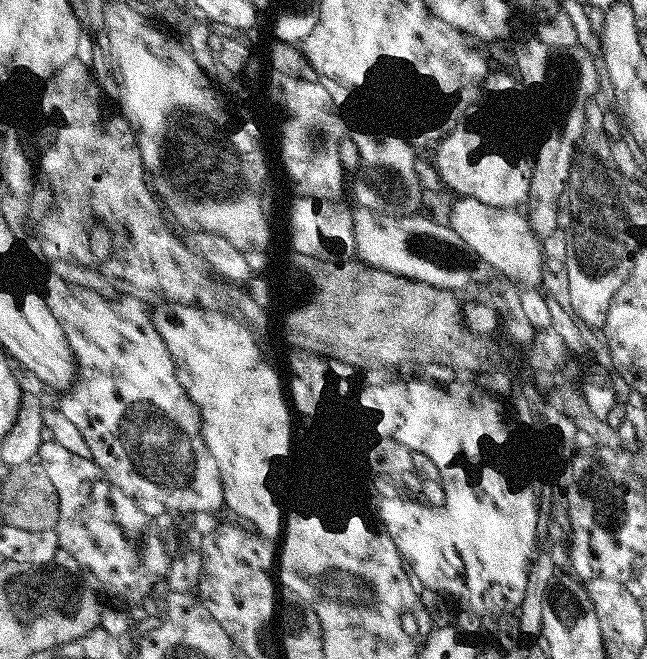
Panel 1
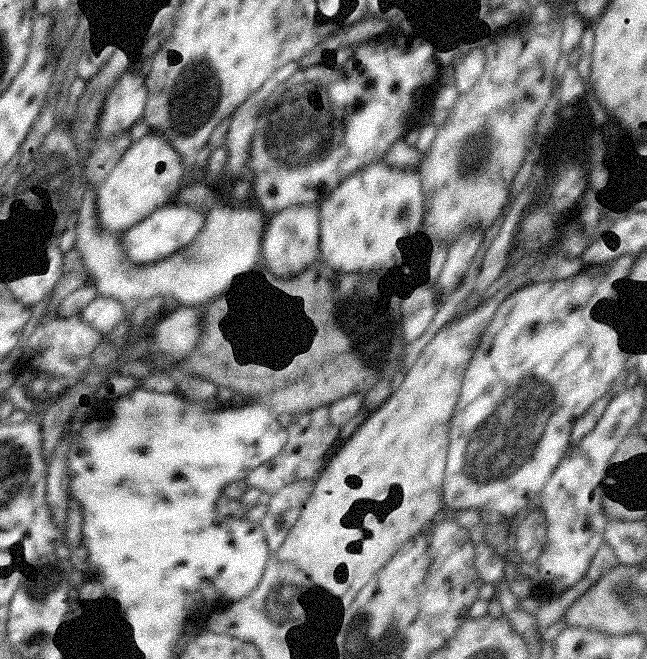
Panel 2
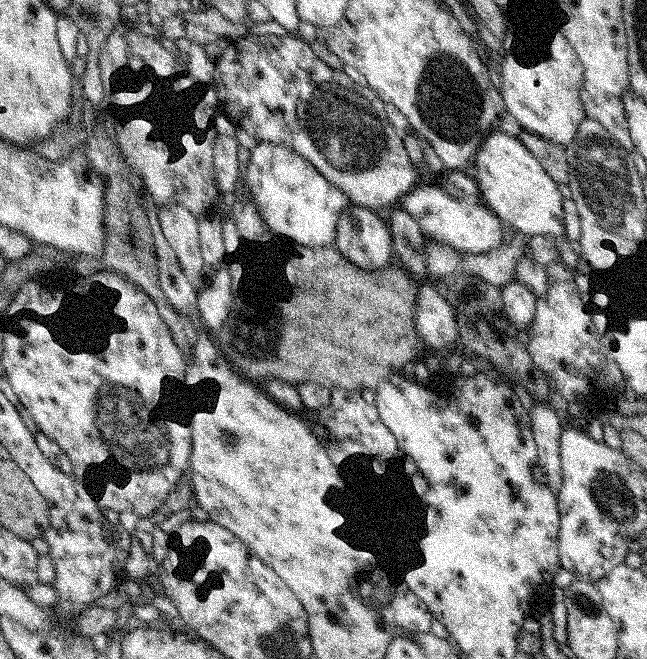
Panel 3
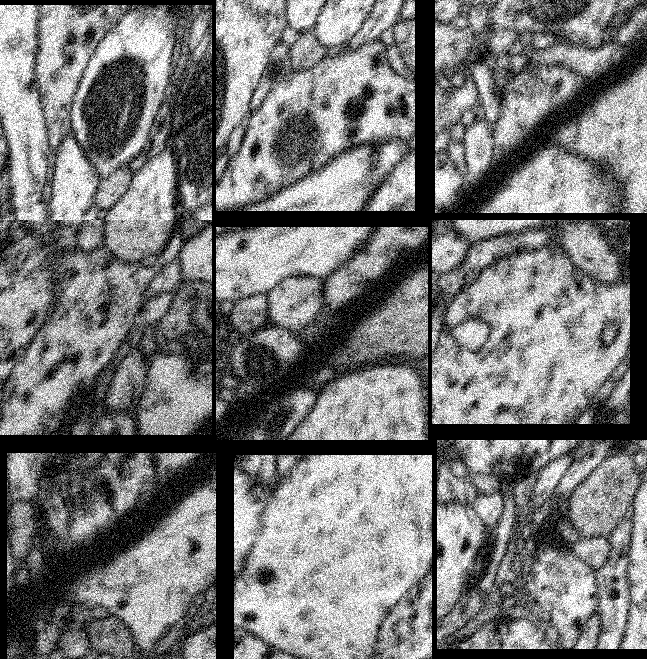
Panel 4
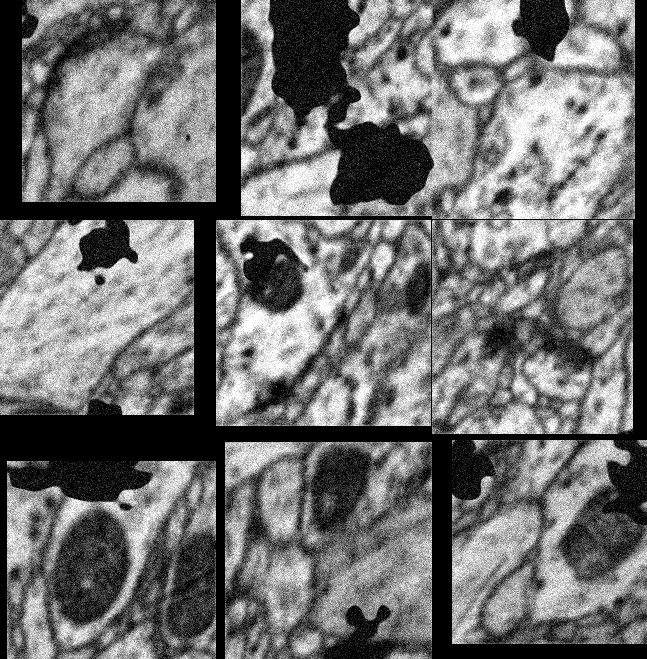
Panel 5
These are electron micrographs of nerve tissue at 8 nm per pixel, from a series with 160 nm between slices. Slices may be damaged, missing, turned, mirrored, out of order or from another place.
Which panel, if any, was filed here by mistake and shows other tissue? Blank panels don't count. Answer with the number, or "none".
none

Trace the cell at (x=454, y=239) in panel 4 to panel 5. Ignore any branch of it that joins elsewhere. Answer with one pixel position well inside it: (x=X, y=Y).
(x=475, y=86)

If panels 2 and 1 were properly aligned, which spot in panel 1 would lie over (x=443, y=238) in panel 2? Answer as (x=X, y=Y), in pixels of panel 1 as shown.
(x=233, y=228)

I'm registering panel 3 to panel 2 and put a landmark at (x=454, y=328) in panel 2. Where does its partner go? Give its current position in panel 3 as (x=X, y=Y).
(x=191, y=319)

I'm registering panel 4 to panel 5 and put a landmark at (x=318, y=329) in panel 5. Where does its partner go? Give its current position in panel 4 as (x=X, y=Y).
(x=91, y=360)

